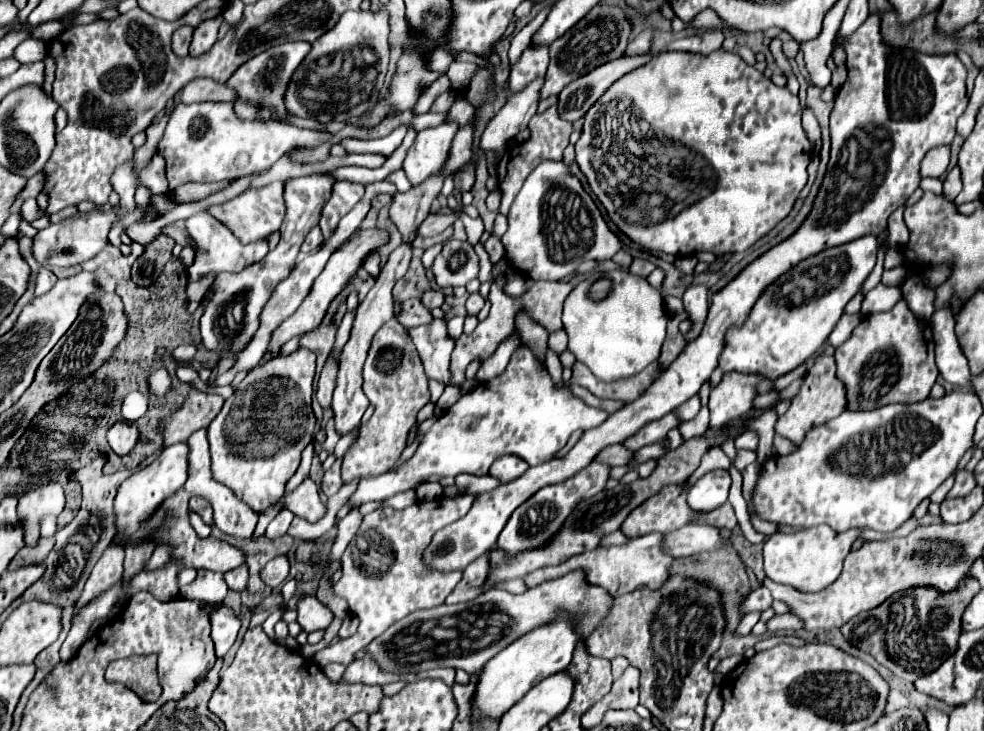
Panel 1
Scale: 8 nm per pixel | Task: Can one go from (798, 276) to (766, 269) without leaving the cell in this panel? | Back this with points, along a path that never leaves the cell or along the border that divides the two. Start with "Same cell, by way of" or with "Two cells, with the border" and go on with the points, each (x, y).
Two cells, with the border (764, 289), (768, 287), (768, 284), (772, 283), (772, 280), (778, 279), (781, 275), (787, 273), (789, 269), (795, 267), (797, 263), (807, 259)

